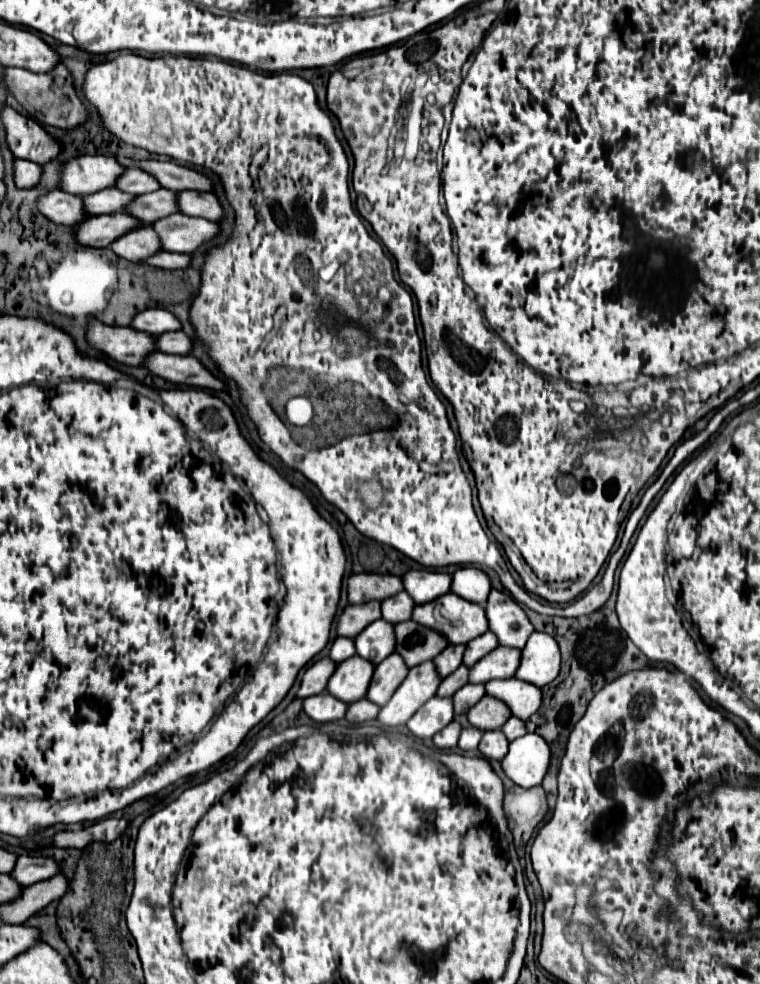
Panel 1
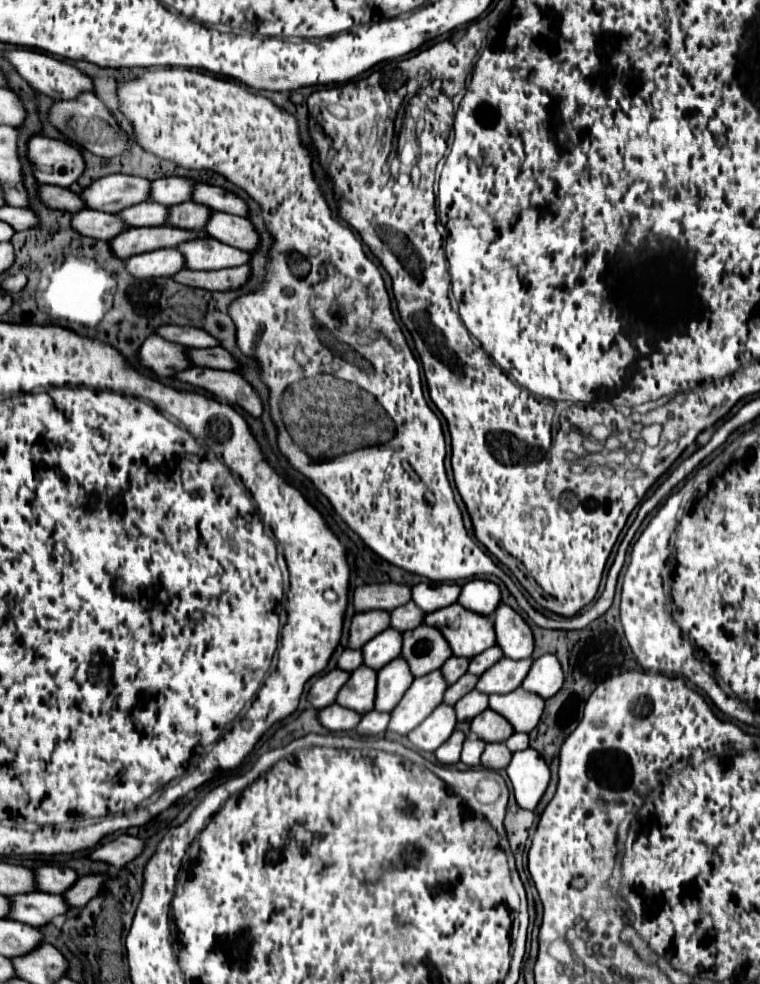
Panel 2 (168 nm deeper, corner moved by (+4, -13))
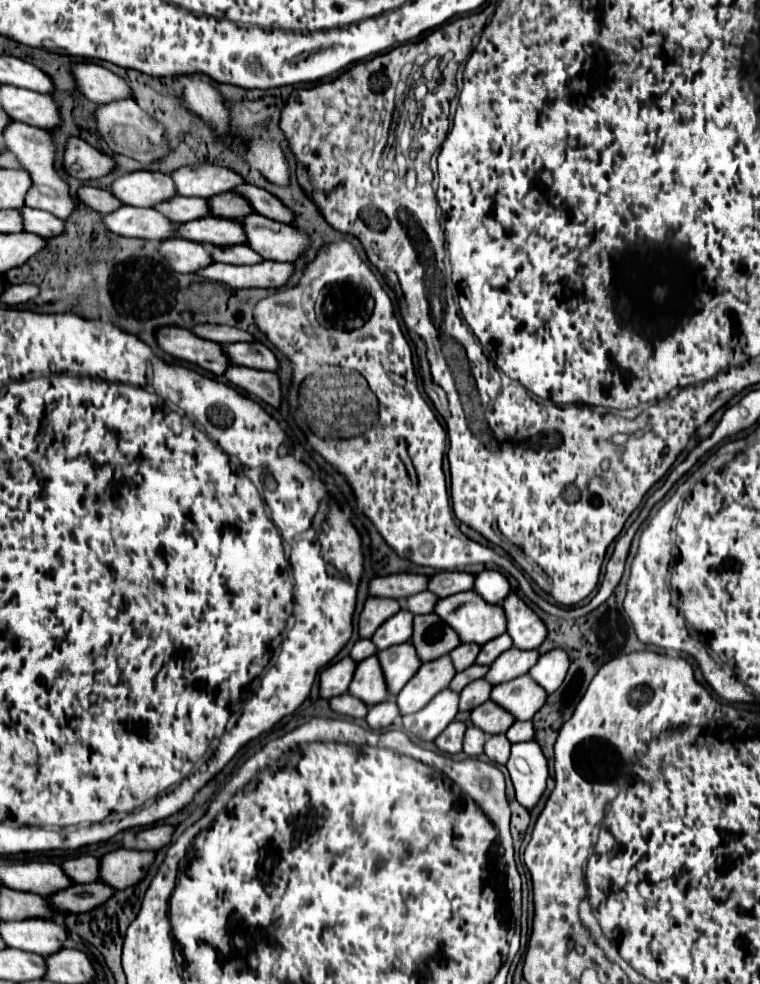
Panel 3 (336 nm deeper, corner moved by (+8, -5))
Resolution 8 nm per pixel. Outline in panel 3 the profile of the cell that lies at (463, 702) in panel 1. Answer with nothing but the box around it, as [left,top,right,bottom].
[460,680,492,712]

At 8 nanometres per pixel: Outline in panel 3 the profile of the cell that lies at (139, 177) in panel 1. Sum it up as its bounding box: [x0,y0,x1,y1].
[172,164,244,198]

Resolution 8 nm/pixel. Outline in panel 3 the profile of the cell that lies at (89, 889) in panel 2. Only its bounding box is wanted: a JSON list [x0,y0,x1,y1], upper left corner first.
[98,850,154,890]

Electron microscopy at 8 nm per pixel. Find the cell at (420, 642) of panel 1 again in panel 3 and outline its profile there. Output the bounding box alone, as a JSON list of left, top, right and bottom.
[410,614,460,662]

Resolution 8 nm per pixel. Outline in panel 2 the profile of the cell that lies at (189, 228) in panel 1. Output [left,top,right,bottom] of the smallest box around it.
[178,238,250,270]

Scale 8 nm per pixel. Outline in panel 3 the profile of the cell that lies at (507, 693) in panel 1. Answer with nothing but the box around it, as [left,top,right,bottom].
[490,674,546,720]

